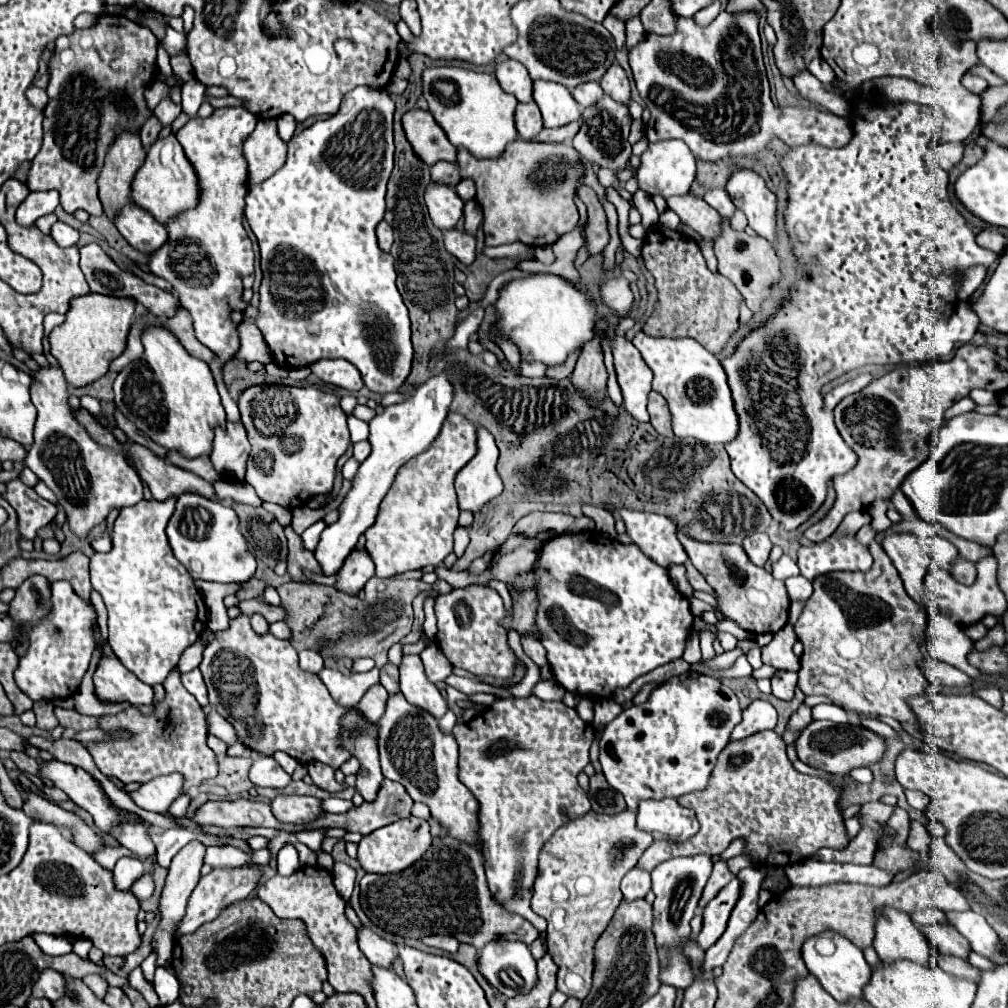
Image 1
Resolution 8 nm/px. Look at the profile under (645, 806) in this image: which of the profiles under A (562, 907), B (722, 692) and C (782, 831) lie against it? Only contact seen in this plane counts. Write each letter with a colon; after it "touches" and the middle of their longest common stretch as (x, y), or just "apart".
A: touches (641, 829)
B: touches (654, 799)
C: touches (696, 819)

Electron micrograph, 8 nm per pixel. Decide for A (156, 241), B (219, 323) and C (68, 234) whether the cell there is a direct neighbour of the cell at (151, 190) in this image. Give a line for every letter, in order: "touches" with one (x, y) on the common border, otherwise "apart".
A: touches (150, 214)
B: touches (196, 175)
C: apart

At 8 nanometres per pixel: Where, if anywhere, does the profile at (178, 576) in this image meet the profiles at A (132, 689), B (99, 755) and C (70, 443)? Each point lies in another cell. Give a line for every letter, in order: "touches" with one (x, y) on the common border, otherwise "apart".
A: touches (132, 672)
B: touches (168, 674)
C: touches (131, 505)

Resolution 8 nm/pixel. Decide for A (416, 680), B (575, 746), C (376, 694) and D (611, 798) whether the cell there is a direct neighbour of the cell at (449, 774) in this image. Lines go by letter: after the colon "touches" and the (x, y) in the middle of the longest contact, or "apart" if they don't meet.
A: touches (417, 707)
B: touches (469, 790)
C: touches (385, 708)
D: apart

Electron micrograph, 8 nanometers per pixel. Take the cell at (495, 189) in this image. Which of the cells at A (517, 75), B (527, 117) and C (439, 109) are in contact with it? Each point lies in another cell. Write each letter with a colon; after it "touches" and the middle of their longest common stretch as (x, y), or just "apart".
A: apart
B: touches (526, 138)
C: touches (487, 157)

